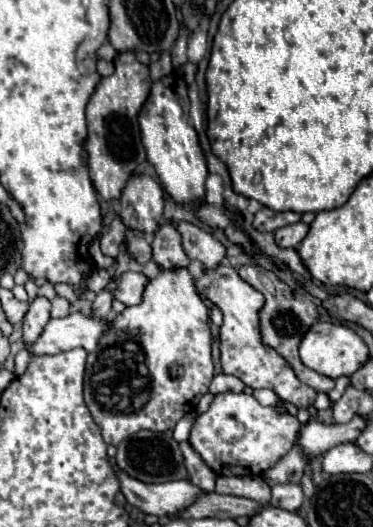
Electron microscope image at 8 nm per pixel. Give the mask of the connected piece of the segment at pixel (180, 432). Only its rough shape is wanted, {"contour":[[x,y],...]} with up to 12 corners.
{"contour":[[194,414],[186,416],[174,426],[176,442],[188,440]]}

